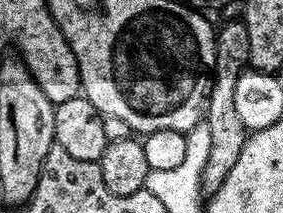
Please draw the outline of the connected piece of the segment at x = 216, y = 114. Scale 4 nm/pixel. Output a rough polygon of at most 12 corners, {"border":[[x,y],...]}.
{"border":[[241,19],[216,28],[205,122],[211,153],[201,190],[212,193],[247,138],[235,113],[235,81],[249,63]]}

